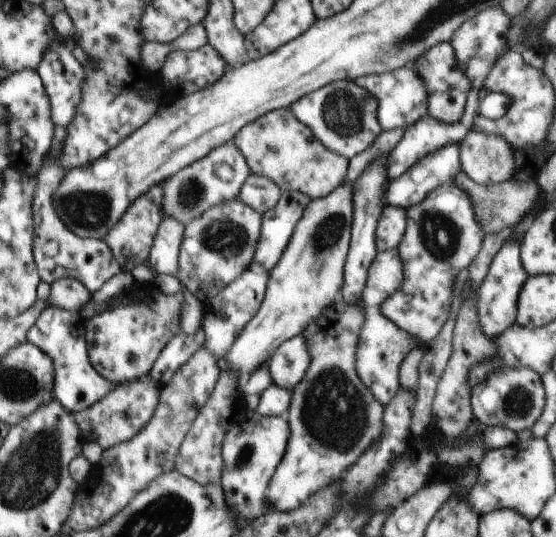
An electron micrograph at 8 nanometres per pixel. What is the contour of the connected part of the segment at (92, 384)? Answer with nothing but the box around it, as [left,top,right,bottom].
[27,306,115,412]

